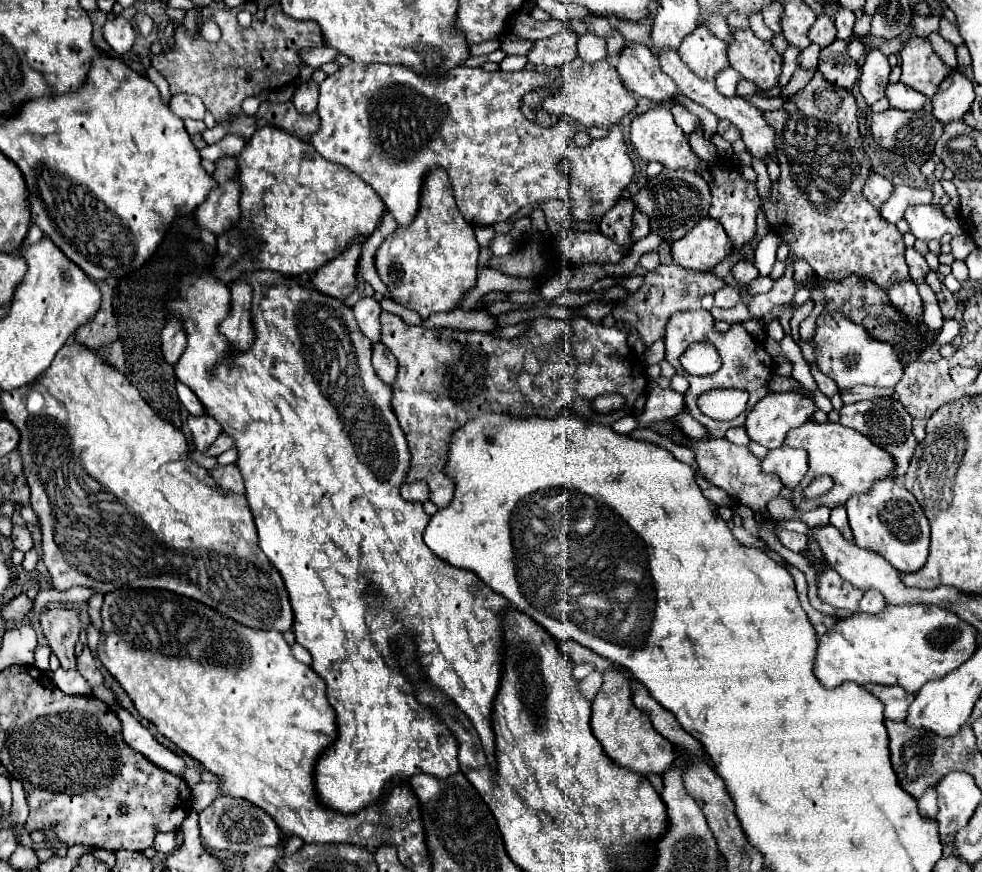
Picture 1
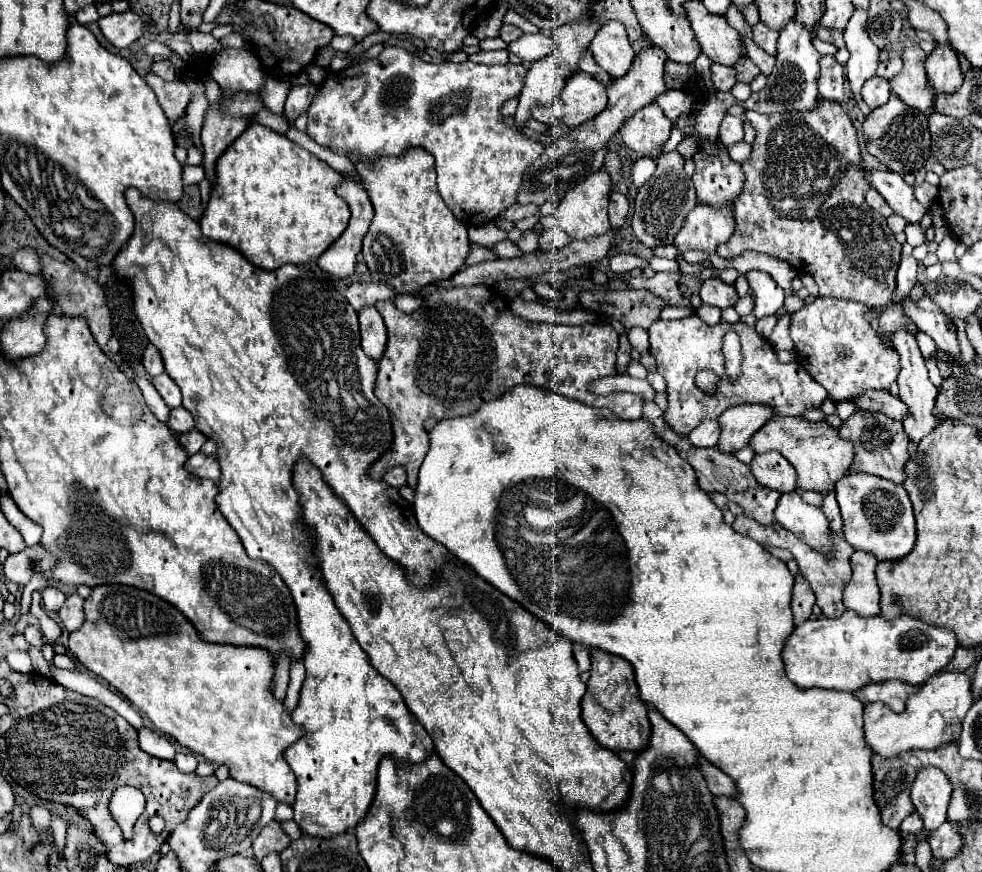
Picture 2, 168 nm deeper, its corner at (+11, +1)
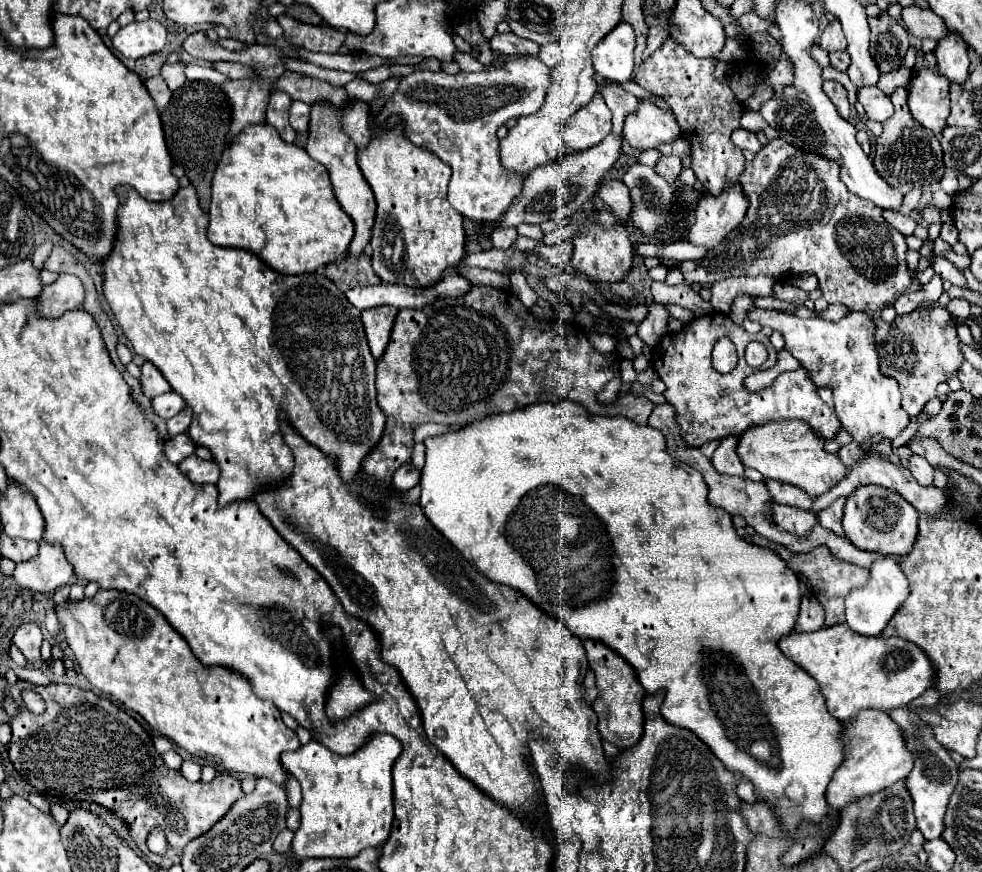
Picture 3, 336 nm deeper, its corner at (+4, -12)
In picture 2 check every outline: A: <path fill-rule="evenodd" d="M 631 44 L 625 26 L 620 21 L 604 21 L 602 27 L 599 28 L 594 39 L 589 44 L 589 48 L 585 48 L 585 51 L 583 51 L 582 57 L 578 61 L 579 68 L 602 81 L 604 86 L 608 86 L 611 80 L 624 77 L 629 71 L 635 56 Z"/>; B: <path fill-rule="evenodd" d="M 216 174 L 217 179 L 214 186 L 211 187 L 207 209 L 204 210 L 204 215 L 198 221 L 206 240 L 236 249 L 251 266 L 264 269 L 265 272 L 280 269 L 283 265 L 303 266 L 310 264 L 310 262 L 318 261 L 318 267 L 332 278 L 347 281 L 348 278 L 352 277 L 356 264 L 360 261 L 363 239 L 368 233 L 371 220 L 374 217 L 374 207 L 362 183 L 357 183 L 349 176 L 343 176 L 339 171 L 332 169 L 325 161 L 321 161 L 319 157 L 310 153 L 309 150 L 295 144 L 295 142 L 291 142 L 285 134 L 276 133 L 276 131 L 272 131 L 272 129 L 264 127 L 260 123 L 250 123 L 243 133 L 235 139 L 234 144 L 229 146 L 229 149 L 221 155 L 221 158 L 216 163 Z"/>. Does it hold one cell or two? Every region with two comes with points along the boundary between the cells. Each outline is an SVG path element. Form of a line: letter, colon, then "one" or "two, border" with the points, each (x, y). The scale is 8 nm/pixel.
A: two, border (590, 47), (594, 60), (612, 79)
B: two, border (344, 176), (335, 191), (348, 206), (349, 220), (346, 227), (317, 260)

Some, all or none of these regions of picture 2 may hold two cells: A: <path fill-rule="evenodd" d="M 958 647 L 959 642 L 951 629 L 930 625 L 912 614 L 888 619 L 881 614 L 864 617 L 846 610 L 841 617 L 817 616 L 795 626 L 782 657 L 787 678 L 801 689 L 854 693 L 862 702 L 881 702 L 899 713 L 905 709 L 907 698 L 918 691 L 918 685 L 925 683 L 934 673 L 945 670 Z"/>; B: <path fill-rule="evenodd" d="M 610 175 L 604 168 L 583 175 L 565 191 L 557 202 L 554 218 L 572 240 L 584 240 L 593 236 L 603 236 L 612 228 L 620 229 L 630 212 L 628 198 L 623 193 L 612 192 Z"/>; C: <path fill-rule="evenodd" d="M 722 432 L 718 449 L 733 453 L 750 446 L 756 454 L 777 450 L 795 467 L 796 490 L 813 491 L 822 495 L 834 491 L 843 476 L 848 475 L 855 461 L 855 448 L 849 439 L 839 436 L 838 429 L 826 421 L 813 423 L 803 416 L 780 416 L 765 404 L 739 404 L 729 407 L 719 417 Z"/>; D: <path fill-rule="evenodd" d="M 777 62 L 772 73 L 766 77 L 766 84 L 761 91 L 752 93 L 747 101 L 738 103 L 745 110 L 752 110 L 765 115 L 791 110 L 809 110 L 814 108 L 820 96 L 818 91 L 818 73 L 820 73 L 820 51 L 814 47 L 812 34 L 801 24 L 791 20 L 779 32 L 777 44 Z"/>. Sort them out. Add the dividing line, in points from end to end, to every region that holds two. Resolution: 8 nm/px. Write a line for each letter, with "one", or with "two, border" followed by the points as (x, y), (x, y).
A: two, border (917, 686), (889, 678), (887, 680), (869, 681), (856, 693)
B: two, border (612, 192), (609, 195), (607, 204), (608, 223), (612, 227)
C: two, border (777, 415), (774, 415), (751, 438), (750, 445)
D: one

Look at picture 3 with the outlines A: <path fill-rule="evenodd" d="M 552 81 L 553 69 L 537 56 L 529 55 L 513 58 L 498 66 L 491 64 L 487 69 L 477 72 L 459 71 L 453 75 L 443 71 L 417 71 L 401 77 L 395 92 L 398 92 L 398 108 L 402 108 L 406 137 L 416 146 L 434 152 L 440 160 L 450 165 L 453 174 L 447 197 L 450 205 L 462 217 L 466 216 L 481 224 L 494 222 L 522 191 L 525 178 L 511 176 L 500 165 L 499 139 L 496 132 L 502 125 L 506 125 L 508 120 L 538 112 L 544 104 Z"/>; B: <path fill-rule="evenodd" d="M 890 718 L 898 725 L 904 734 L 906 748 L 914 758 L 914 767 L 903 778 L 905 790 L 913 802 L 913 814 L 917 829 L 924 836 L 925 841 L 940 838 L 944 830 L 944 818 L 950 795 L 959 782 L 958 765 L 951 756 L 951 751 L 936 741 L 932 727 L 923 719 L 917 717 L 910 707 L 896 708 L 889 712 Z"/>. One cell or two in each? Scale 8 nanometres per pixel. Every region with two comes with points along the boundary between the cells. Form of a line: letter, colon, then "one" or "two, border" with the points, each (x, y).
A: one
B: one

